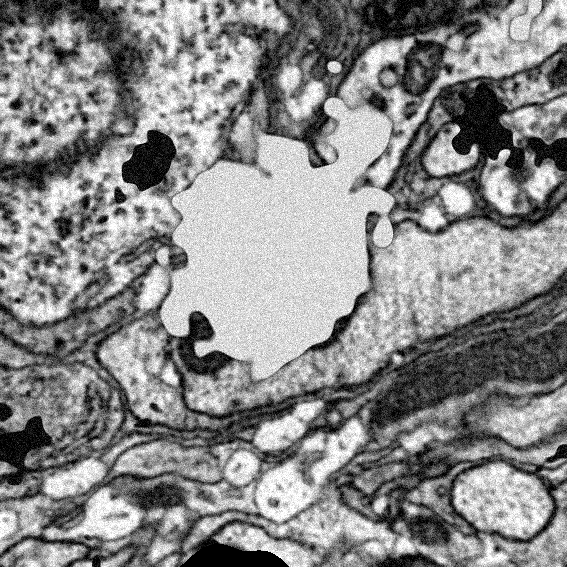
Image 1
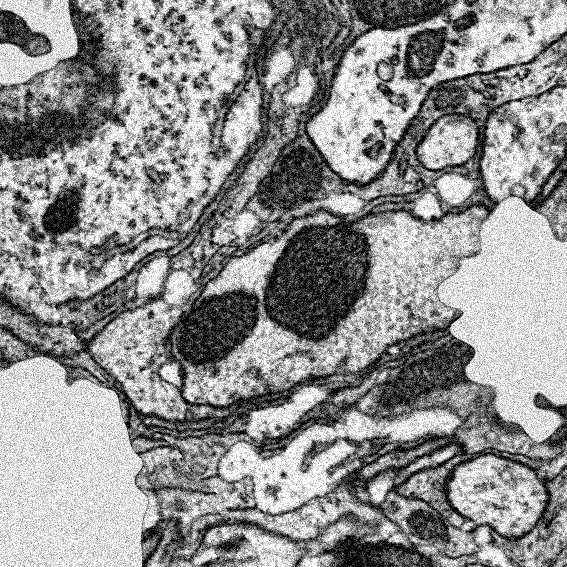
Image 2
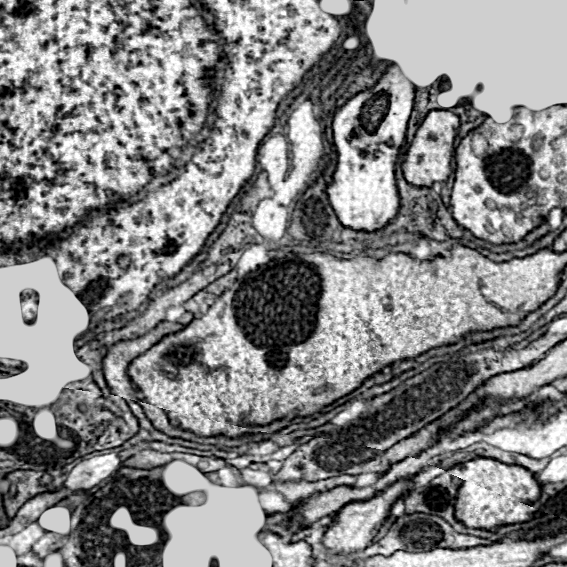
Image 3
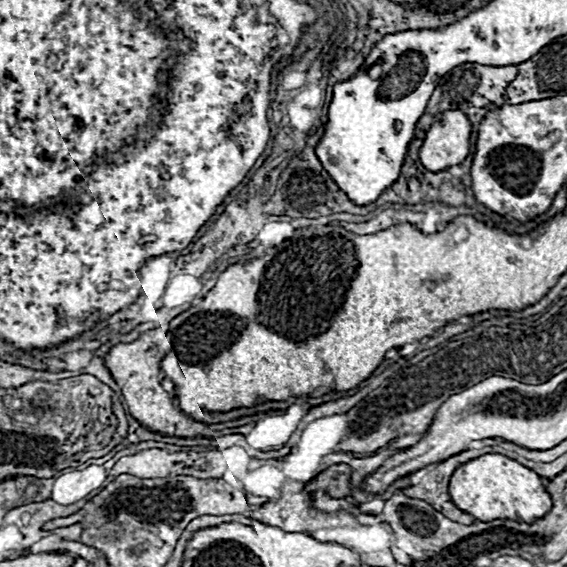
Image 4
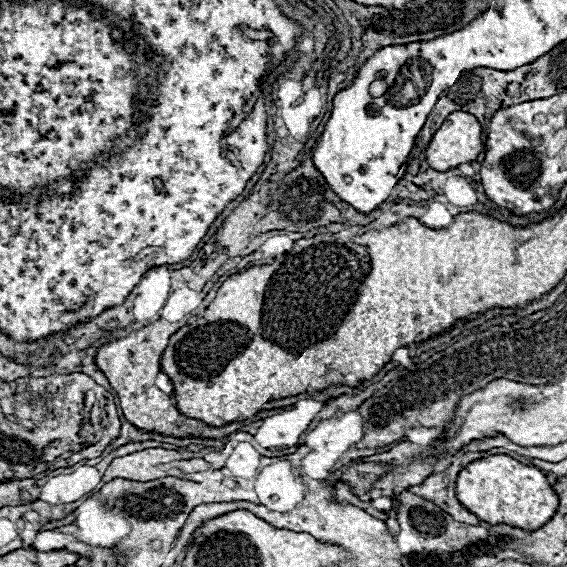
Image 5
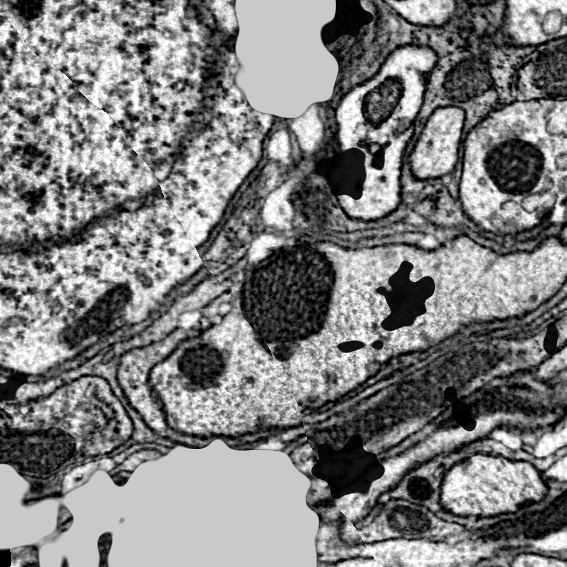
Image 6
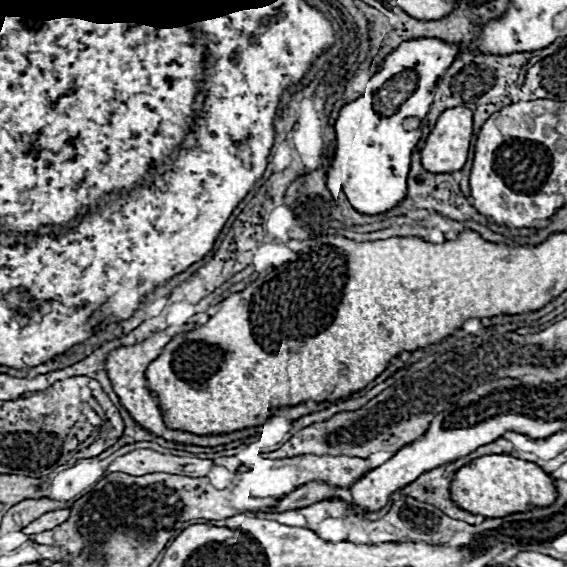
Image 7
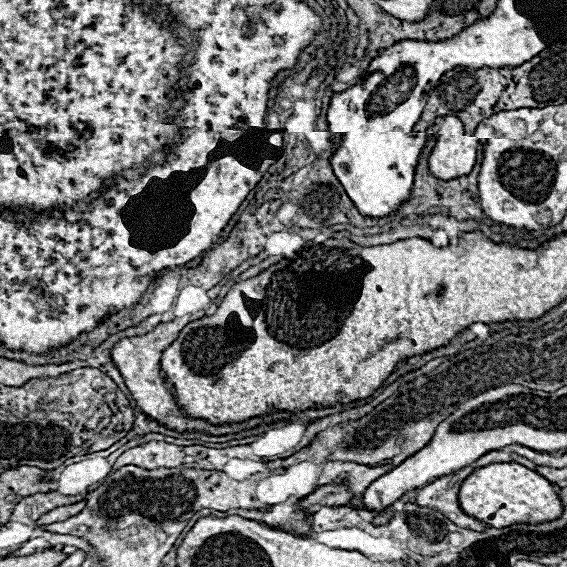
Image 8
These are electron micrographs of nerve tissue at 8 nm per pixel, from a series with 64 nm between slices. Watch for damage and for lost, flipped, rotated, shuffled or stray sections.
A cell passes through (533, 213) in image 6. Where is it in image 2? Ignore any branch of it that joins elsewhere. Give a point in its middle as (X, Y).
(524, 143)

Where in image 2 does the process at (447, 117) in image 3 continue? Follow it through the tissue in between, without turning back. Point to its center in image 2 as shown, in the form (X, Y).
(452, 142)

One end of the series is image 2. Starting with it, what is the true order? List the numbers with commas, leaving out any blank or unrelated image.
2, 1, 5, 4, 8, 7, 6, 3

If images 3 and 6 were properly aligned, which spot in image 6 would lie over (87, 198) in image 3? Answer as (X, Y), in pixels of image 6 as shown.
(103, 209)

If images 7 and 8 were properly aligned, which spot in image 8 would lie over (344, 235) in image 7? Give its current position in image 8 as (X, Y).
(349, 243)

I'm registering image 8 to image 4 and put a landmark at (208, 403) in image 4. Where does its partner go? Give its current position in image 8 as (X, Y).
(219, 410)

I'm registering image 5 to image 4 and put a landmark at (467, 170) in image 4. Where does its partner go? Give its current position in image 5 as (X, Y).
(474, 170)

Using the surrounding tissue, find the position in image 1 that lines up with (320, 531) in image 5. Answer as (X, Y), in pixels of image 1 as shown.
(316, 538)

